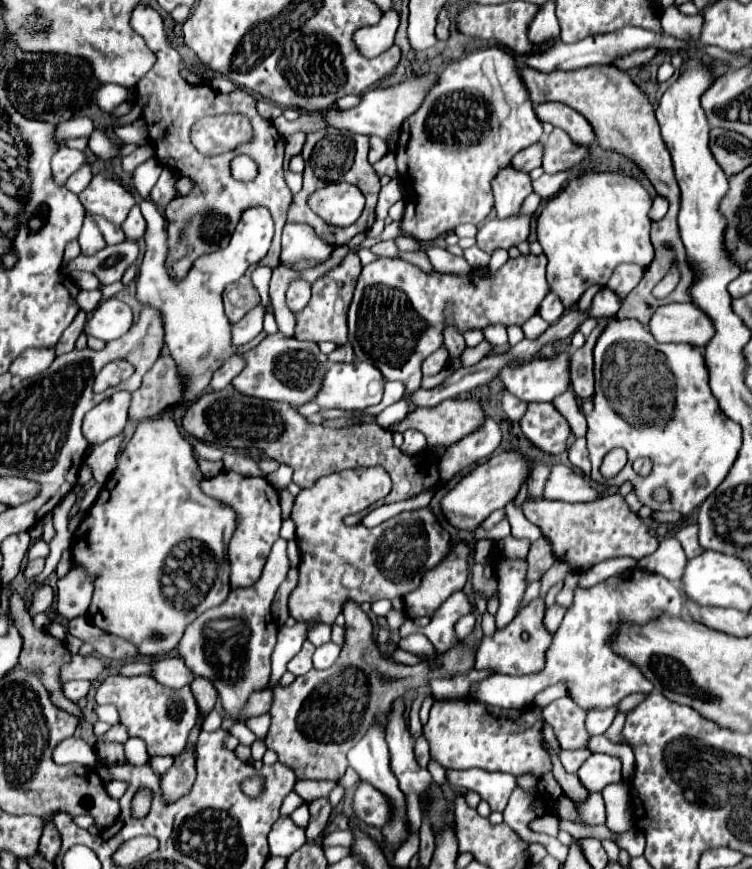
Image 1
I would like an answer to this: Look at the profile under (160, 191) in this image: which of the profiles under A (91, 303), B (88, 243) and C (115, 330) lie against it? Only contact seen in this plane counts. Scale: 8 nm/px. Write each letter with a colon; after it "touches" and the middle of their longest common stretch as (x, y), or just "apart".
A: apart
B: apart
C: apart

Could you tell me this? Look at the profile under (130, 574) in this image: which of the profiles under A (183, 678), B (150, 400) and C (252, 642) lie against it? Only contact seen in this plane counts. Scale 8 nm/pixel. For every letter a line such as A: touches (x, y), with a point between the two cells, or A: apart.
A: touches (164, 655)
B: touches (154, 416)
C: touches (198, 616)

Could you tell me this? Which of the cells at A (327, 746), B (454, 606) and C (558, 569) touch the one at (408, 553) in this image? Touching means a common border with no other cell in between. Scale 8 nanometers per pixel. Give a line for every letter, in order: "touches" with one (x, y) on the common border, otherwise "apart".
A: touches (349, 600)
B: apart
C: apart

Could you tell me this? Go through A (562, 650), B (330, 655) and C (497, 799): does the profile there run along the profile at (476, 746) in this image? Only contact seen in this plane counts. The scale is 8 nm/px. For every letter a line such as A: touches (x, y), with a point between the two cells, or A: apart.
A: touches (496, 706)
B: apart
C: touches (483, 769)

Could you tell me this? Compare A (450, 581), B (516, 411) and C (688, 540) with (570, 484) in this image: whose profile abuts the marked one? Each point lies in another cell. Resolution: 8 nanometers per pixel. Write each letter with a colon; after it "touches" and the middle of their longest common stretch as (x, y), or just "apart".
A: apart
B: apart
C: apart

